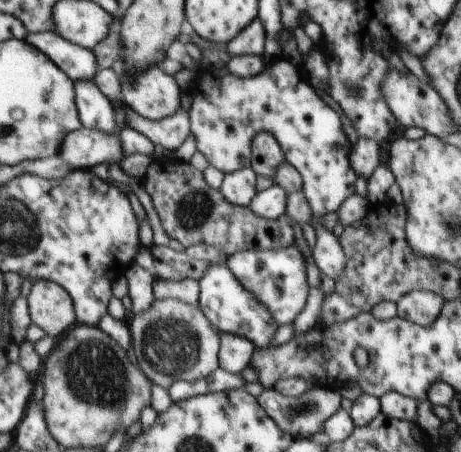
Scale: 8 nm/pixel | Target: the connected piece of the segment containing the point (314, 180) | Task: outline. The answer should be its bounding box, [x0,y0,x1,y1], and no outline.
[189,58,357,280]

